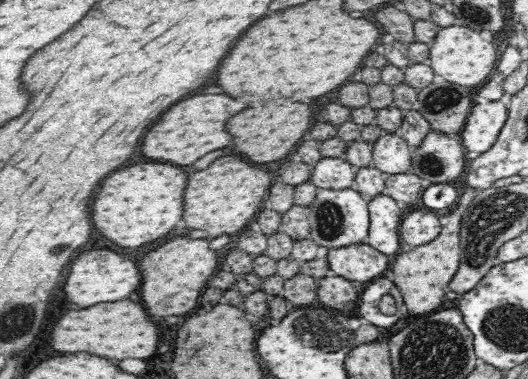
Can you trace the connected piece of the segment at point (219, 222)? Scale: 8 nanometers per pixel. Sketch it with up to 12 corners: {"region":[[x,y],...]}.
{"region":[[215,159],[189,175],[183,221],[207,239],[242,232],[263,208],[266,169]]}

